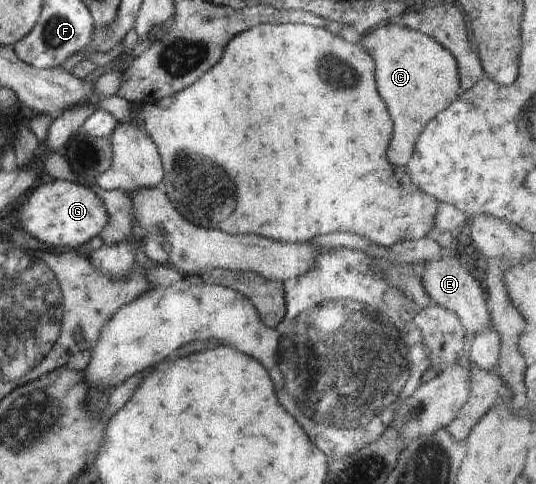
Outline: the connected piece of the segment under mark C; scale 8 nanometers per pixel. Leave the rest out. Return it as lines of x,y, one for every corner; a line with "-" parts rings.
397,21
384,23
361,38
360,45
367,47
369,55
377,61
379,95
387,103
393,117
395,131
387,157
393,165
408,164
421,131
441,111
444,111
461,94
458,64
437,41
425,33
408,29

